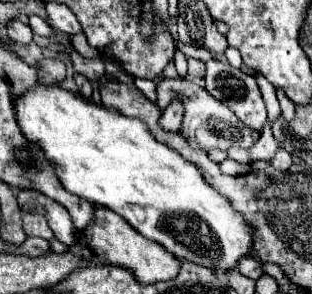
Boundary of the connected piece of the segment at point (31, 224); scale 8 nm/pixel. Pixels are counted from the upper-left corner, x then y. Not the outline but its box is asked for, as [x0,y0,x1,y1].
[23,211,55,241]

